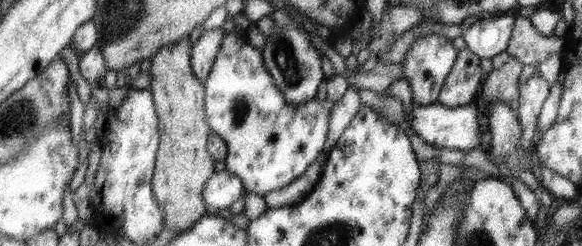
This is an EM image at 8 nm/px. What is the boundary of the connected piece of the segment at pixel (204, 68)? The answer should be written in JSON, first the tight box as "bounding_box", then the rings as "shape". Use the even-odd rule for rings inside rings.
{"bounding_box":[192,27,226,82],"shape":[[[220,27],[202,32],[194,42],[192,50],[192,67],[194,74],[202,82],[208,78],[214,59],[218,54],[220,44],[226,32]]]}

